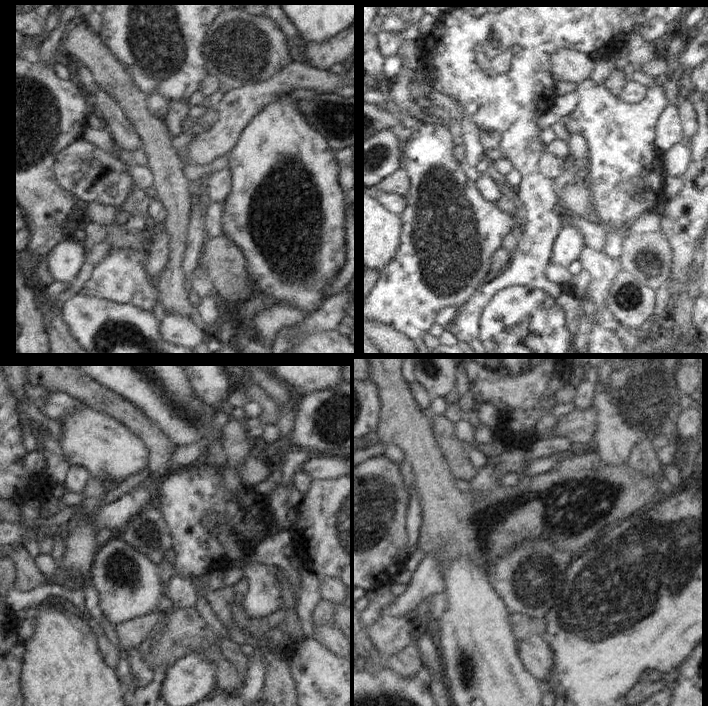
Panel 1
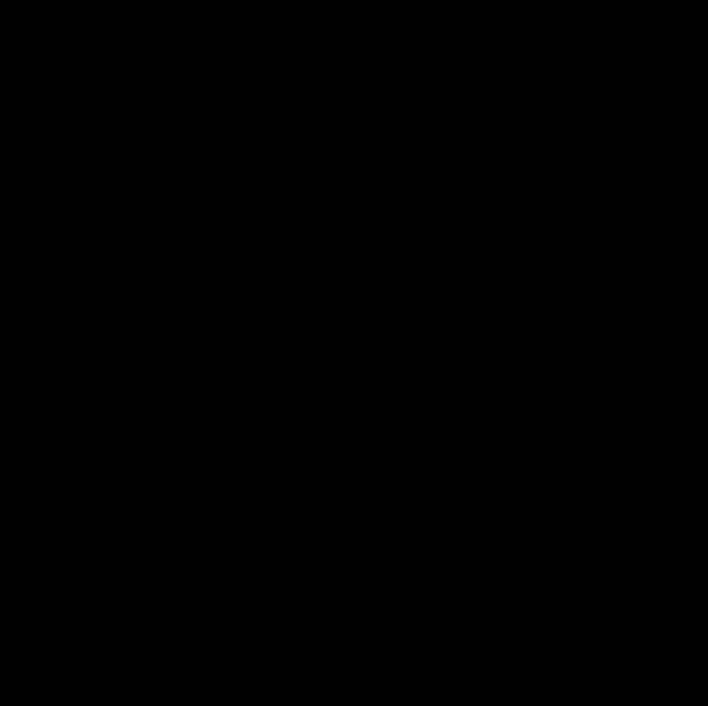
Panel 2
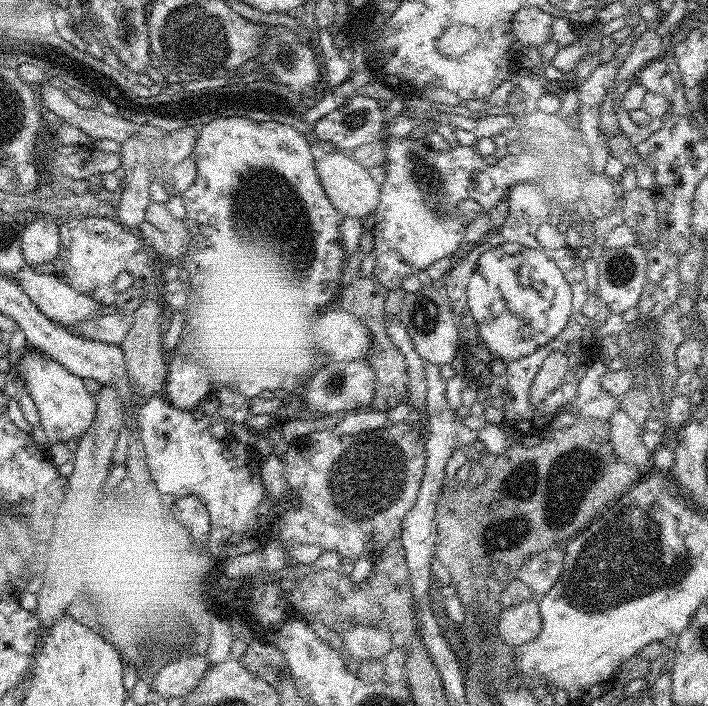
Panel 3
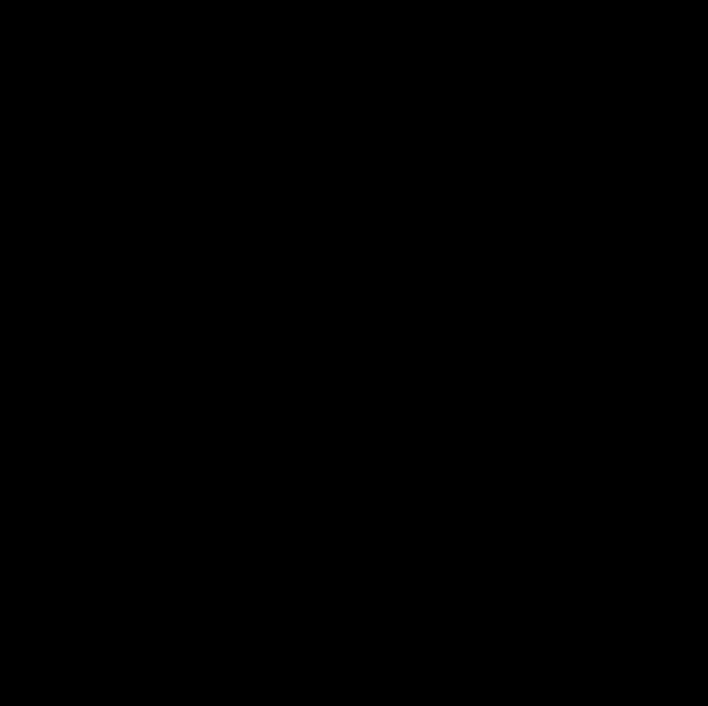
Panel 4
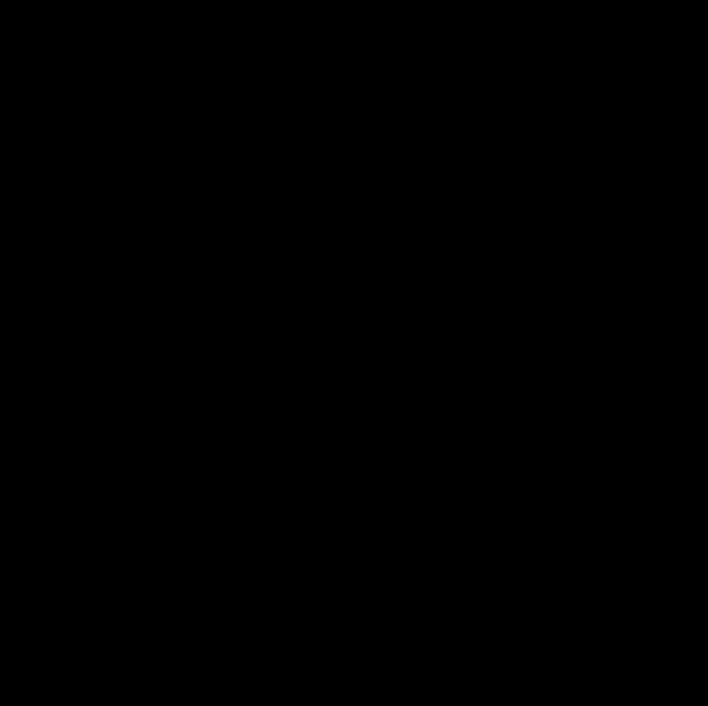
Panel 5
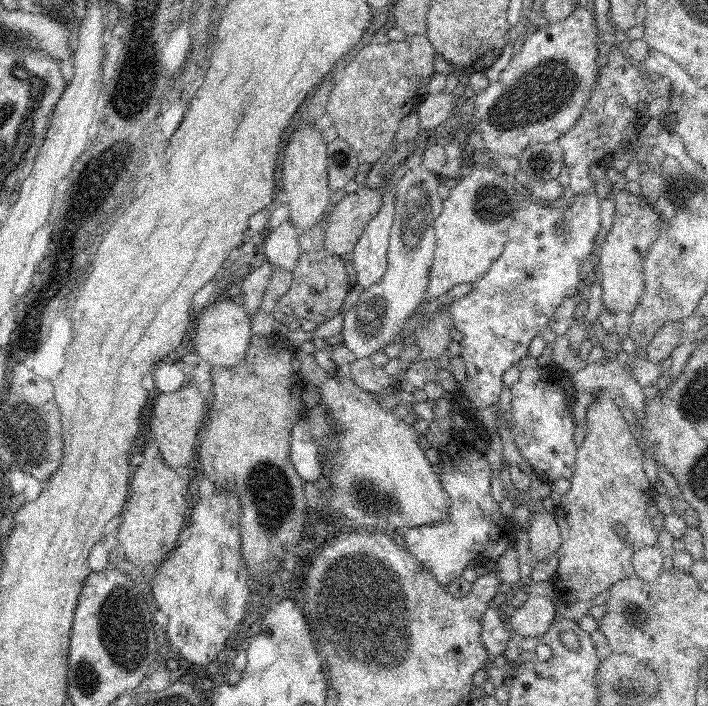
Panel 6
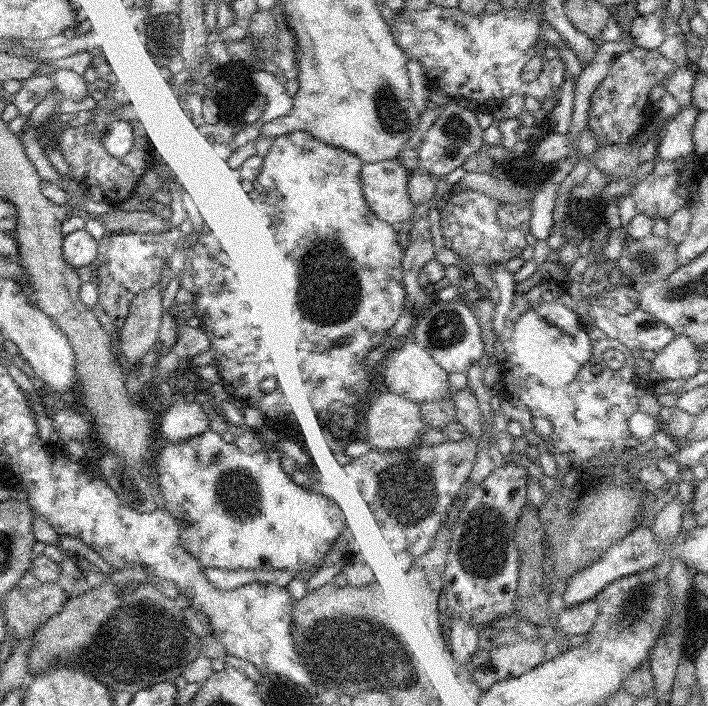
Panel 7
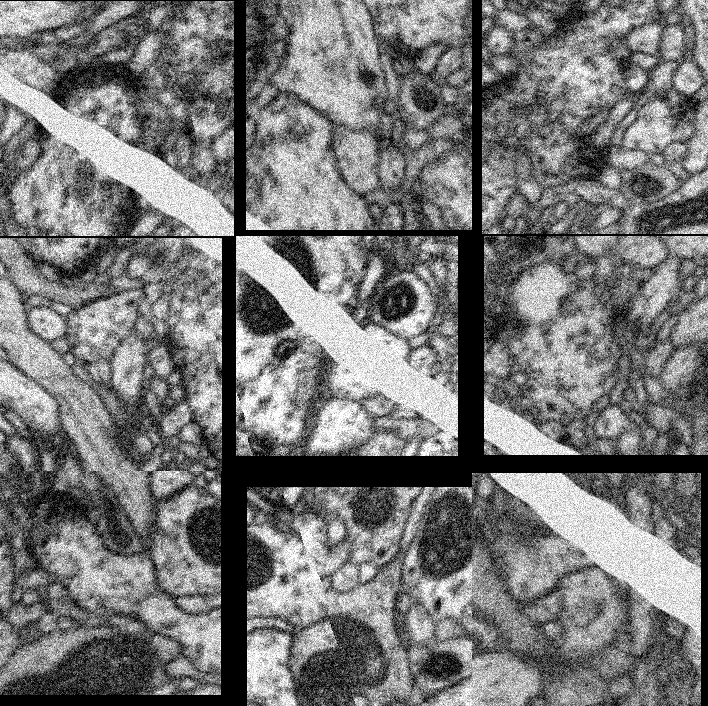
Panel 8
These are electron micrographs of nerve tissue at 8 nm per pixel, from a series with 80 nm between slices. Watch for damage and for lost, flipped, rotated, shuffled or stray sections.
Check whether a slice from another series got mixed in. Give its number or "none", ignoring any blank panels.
6

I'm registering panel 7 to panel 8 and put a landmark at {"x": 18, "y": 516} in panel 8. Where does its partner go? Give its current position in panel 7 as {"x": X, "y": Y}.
{"x": 23, "y": 472}

